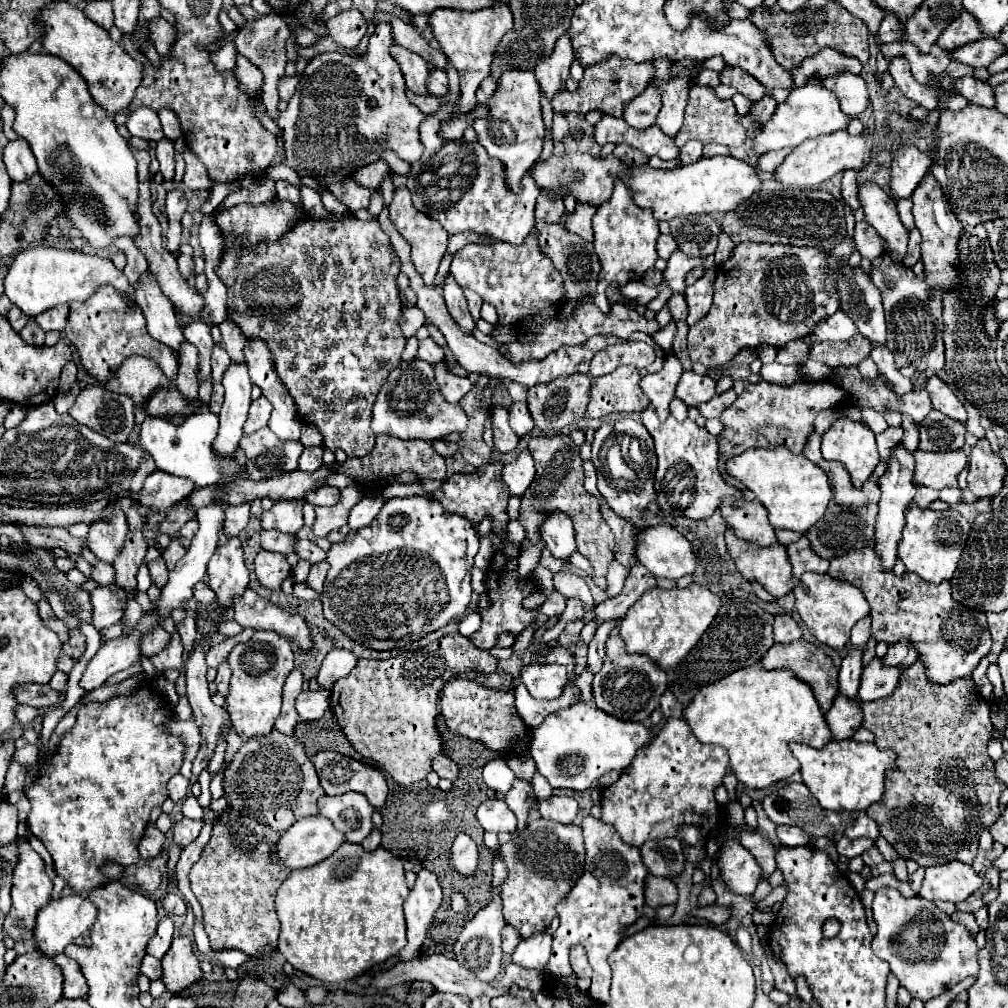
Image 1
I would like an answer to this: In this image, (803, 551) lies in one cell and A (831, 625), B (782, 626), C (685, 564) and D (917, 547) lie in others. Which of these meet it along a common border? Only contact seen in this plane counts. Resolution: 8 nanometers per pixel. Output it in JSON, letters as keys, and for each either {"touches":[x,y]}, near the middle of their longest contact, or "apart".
{"A":{"touches":[812,571]},"B":"apart","C":"apart","D":"apart"}

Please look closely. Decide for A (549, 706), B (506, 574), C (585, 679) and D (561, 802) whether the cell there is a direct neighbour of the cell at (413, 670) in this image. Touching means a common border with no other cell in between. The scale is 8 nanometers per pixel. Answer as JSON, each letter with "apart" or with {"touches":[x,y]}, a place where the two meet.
{"A":"apart","B":{"touches":[477,646]},"C":"apart","D":"apart"}

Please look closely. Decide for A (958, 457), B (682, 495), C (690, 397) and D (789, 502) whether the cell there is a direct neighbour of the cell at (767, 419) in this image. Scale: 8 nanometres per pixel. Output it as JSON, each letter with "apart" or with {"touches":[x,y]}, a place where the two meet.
{"A":"apart","B":{"touches":[717,447]},"C":"apart","D":{"touches":[766,448]}}

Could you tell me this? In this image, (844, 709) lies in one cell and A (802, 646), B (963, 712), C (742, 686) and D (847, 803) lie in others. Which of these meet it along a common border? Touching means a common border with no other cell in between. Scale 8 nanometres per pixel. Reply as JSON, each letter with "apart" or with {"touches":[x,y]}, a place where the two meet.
{"A":{"touches":[832,702]},"B":{"touches":[861,714]},"C":{"touches":[827,726]},"D":{"touches":[841,740]}}

